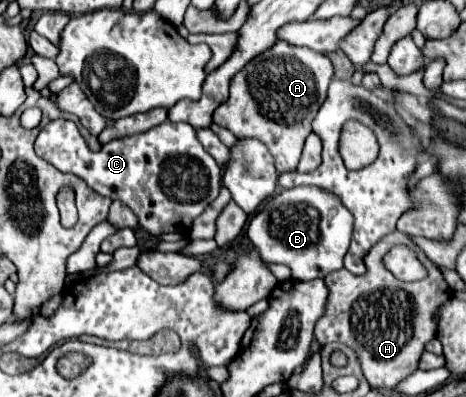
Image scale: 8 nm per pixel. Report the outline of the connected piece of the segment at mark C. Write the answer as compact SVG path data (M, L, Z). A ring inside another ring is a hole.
M56 119L40 131L36 153L58 171L82 177L96 193L126 203L138 215L140 227L152 237L168 231L188 231L192 219L196 219L208 203L216 199L222 187L222 169L204 151L194 135L194 127L188 123L164 121L150 131L118 137L112 143L102 145L98 153L92 153L72 121Z

